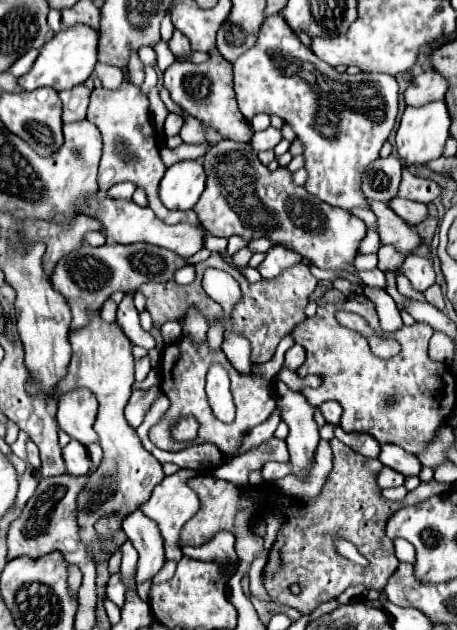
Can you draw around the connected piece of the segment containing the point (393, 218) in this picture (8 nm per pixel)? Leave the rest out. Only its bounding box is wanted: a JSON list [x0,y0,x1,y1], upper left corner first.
[368,200,422,256]

